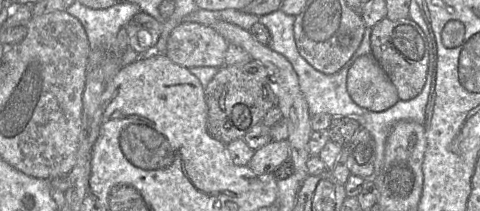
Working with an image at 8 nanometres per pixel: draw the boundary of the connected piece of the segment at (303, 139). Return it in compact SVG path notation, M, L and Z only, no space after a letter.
M217 22L210 25L218 32L228 43L236 45L246 51L254 61L263 64L268 70L271 87L277 99L277 105L282 114L283 119L288 125L288 138L290 146L290 161L292 162L295 174L300 183L309 175L307 170L307 161L310 158L309 139L313 132L311 128L311 116L309 114L308 104L305 100L300 86L298 76L291 63L281 54L271 50L268 46L259 43L248 30L228 22Z

